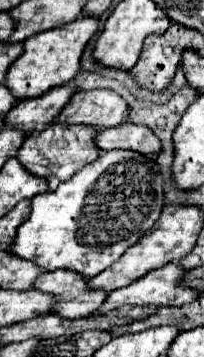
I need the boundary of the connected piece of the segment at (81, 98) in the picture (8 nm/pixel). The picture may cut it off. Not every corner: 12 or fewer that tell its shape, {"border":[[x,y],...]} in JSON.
{"border":[[78,90],[60,124],[118,126],[130,108],[114,90]]}

